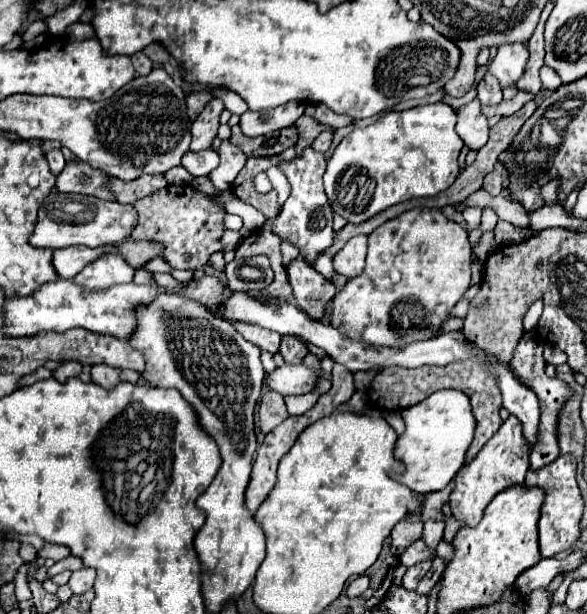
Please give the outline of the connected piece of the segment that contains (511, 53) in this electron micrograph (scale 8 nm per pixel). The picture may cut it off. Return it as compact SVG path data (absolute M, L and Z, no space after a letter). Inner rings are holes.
M522 43L514 45L500 45L494 61L488 65L488 73L496 75L500 85L510 85L520 79L528 61L528 49Z

